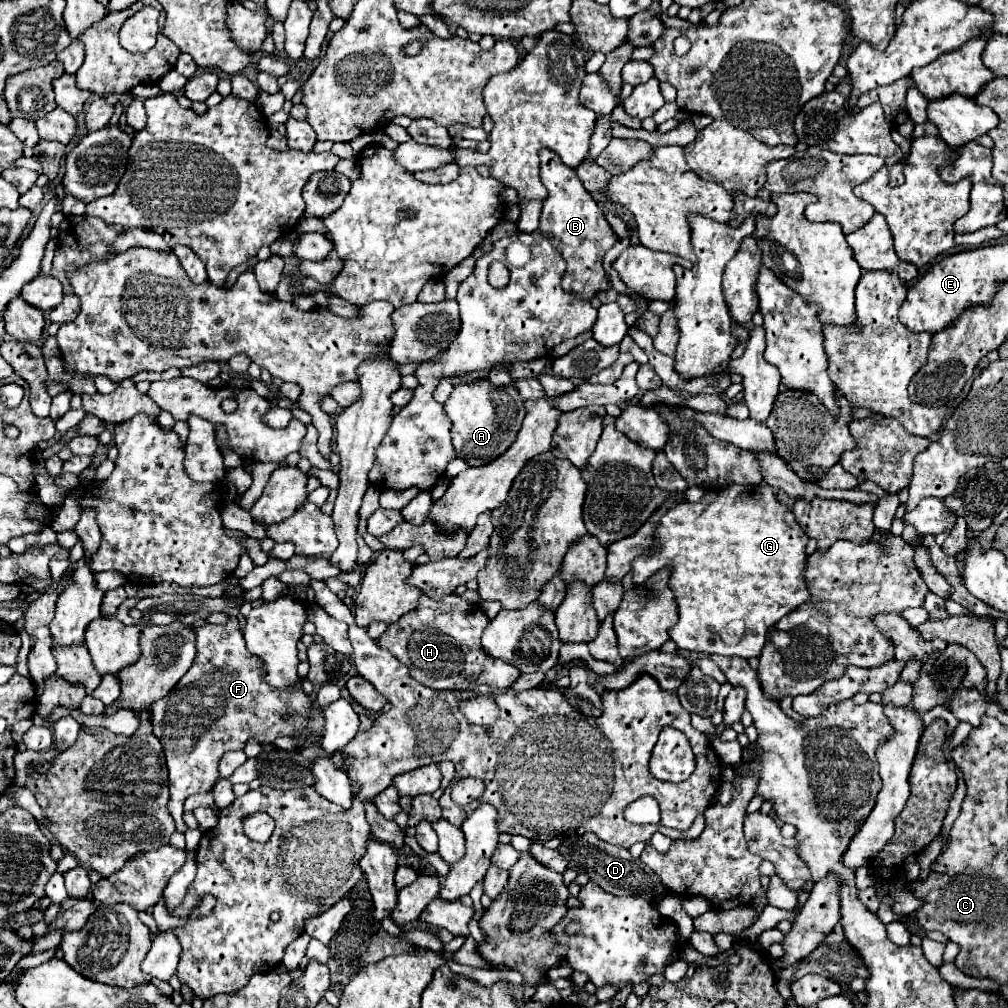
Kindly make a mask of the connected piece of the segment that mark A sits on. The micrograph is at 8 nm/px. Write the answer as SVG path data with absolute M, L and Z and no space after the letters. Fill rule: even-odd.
M480 377L454 385L452 395L444 403L444 411L452 421L452 443L456 457L464 459L470 467L486 465L500 457L516 439L516 433L526 415L524 401L516 387L494 387L490 379Z

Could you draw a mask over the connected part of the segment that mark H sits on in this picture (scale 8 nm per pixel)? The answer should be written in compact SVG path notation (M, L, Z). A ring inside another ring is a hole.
M422 595L418 607L412 613L392 623L376 641L382 649L388 649L396 659L408 665L410 675L432 689L468 689L472 683L488 683L498 689L508 689L520 671L508 661L492 661L484 649L480 649L480 637L488 627L486 613L468 603L460 595L448 595L440 601Z

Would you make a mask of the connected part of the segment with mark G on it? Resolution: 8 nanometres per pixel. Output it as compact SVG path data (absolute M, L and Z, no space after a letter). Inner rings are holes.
M762 483L756 487L746 487L746 485L728 485L724 489L710 489L702 501L698 503L680 503L672 509L668 509L664 513L664 517L660 519L660 525L656 527L654 537L660 537L660 553L648 557L646 551L632 563L632 575L634 575L634 585L642 585L646 583L648 575L652 575L654 571L662 569L664 565L672 567L672 575L670 575L670 589L676 597L678 603L678 623L672 627L670 631L670 639L680 647L680 649L688 649L688 651L702 651L702 653L718 653L718 655L740 655L740 657L758 657L766 645L766 635L768 631L788 613L792 613L794 609L798 609L802 603L810 601L810 591L806 587L804 581L804 567L806 567L806 543L808 543L808 535L796 525L794 521L794 513L776 499L776 495L772 493L772 487Z

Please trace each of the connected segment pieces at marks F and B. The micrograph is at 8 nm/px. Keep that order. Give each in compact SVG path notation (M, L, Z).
M230 617L226 625L202 625L196 629L196 659L188 673L174 685L174 689L162 697L160 701L152 703L150 717L154 725L154 735L160 739L164 747L166 765L170 771L170 803L168 809L176 821L178 831L186 831L182 821L182 807L190 795L196 793L210 793L214 783L218 781L218 765L226 751L240 751L244 749L248 739L256 739L262 745L272 743L278 737L306 737L308 741L320 743L322 733L312 733L310 729L310 709L312 699L302 691L302 687L272 687L264 681L262 661L248 653L246 641L240 633L238 619Z
M550 149L540 151L540 179L548 189L548 197L542 205L538 229L544 237L548 237L548 241L552 241L552 245L562 253L562 259L566 261L562 287L572 291L576 297L590 301L596 291L608 289L608 277L602 267L602 259L606 251L618 241L618 237L600 211L598 203L578 181L574 169L566 167Z

